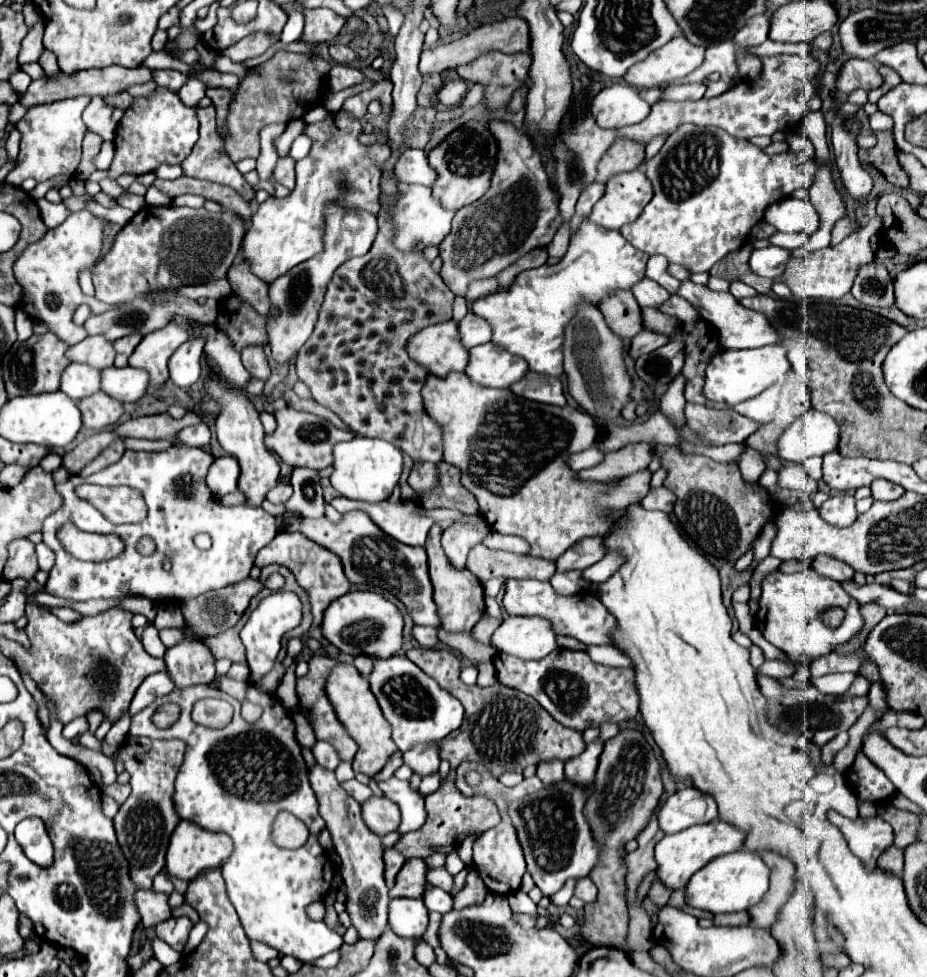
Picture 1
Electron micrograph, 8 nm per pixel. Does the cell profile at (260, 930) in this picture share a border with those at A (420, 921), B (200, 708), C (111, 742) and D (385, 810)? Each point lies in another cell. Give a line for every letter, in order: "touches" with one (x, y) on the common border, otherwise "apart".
A: apart
B: touches (215, 699)
C: touches (129, 726)
D: apart

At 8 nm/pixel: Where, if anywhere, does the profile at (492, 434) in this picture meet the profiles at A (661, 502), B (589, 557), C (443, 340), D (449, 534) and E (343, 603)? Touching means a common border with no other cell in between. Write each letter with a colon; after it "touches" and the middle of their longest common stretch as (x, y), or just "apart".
A: touches (645, 496)
B: touches (577, 542)
C: touches (447, 374)
D: touches (485, 521)
E: apart

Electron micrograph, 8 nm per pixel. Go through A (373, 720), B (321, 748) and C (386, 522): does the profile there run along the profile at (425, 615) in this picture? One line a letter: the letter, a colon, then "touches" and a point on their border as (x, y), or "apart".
A: apart
B: apart
C: touches (382, 529)

